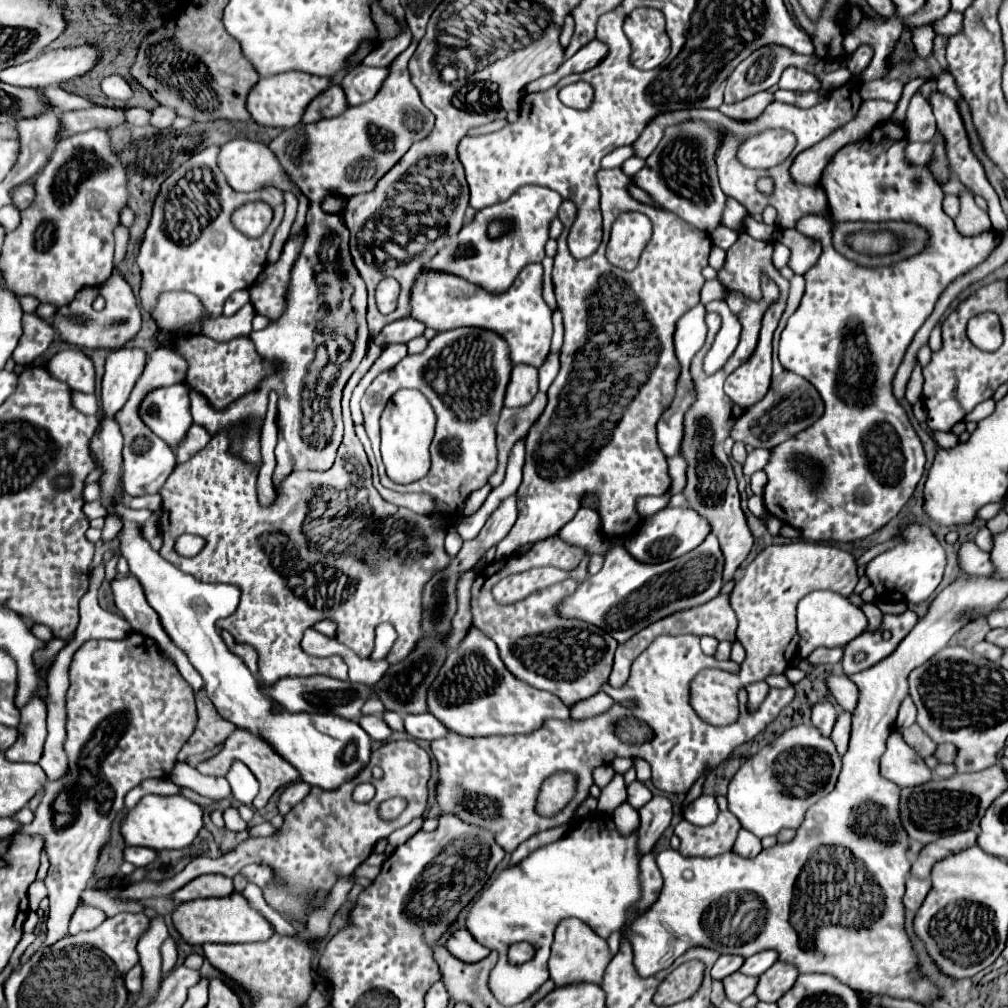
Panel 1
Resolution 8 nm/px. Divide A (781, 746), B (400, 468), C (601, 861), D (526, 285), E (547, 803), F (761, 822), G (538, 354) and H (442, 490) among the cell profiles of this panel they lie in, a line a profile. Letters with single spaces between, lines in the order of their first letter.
A F
B
C
D G
E
H

